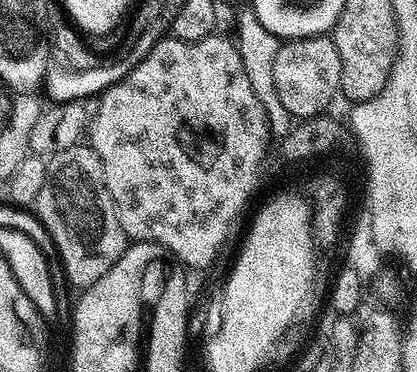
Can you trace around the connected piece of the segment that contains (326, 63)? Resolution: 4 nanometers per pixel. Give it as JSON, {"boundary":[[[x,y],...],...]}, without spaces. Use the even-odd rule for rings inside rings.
{"boundary":[[[333,37],[292,38],[283,41],[276,52],[276,96],[290,113],[291,119],[309,120],[327,113],[330,101],[339,97],[340,56]]]}

